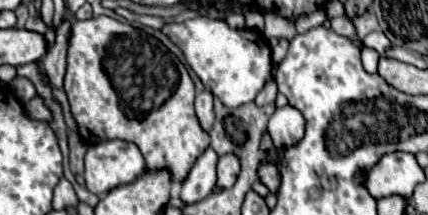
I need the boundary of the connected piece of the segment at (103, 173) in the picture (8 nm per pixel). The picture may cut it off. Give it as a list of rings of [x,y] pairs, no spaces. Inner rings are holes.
[[[107,140],[91,146],[85,154],[87,190],[103,198],[109,190],[129,184],[145,170],[145,158],[133,142]]]

